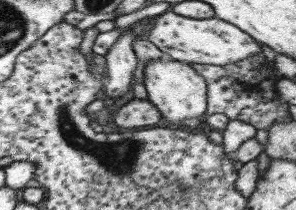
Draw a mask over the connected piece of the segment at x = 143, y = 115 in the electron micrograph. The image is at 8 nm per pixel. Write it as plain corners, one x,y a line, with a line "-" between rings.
132,99
125,103
112,116
115,124
120,128
140,128
150,124
160,123
162,116
154,104
144,99

